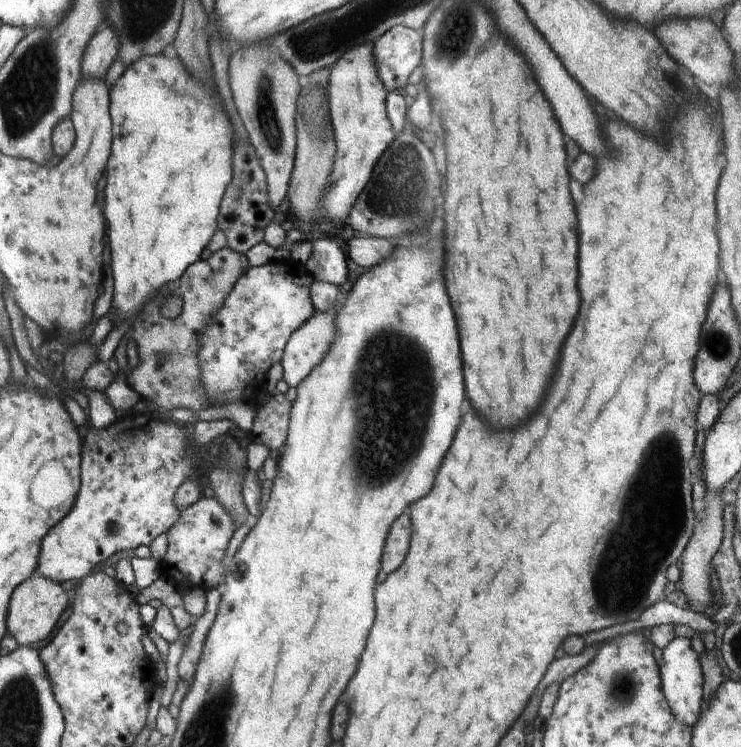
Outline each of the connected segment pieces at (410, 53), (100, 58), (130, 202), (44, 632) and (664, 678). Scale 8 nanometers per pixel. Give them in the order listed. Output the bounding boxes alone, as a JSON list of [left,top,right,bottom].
[[373,27,423,91],[81,26,119,78],[104,53,233,326],[8,573,71,647],[657,637,703,727]]

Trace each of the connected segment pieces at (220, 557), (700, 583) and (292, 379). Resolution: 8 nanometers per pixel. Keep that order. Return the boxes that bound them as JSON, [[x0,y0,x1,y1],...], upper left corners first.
[[161,495,238,589],[681,488,723,611],[281,293,347,387]]

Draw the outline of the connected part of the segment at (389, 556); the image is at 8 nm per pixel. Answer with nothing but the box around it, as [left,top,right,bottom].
[382,506,410,574]

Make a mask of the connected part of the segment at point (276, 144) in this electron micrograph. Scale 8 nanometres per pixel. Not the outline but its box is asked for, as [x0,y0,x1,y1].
[229,45,302,209]

